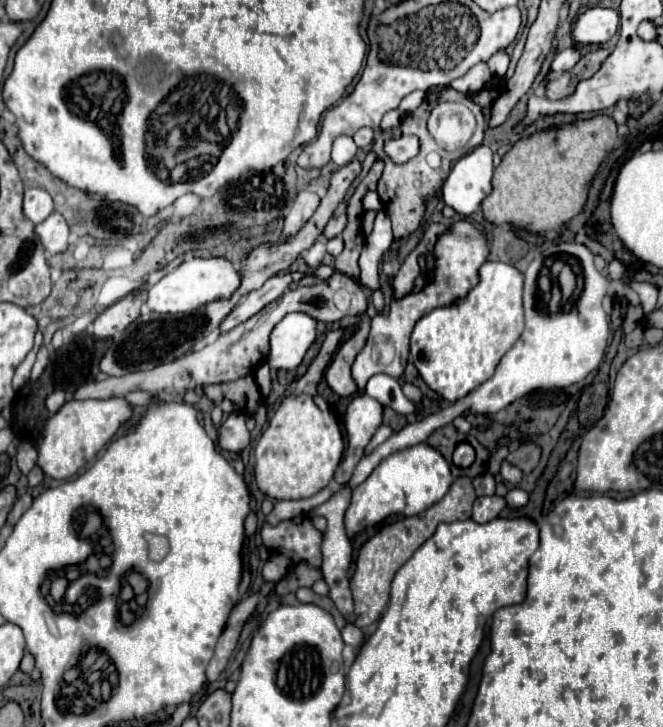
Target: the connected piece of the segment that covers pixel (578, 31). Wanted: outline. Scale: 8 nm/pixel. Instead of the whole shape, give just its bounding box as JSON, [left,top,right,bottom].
[572,7,620,45]

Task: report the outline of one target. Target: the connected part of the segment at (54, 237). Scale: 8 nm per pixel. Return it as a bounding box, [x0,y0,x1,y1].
[34,213,68,255]

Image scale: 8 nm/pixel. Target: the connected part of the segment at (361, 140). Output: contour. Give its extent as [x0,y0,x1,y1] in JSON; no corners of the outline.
[354,127,374,147]

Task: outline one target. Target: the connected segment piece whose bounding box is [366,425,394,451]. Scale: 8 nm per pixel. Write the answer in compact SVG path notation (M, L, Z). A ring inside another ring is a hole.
M381 425L380 429L376 431L376 435L372 437L372 441L368 443L368 447L366 447L366 451L372 451L372 449L374 449L374 447L378 447L380 443L384 443L384 441L386 441L386 439L388 439L388 437L390 437L392 433L394 433L394 429L392 429L392 427Z

